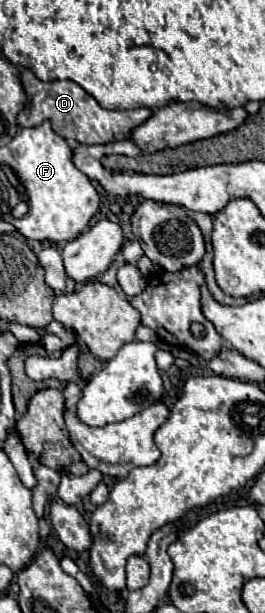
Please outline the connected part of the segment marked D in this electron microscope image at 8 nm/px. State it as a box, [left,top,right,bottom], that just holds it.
[18,70,152,144]

